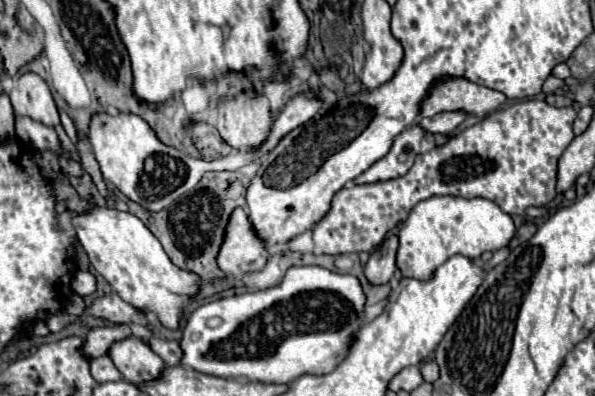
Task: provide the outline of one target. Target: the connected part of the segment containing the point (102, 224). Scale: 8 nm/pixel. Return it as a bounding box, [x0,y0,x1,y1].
[72,204,198,328]

